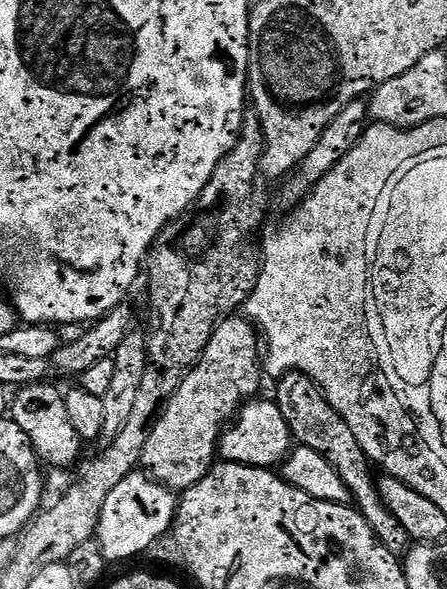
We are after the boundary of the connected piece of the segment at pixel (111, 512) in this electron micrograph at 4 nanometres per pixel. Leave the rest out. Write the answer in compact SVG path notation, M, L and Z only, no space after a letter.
M135 473L124 477L124 481L120 481L120 485L108 493L108 501L104 501L98 522L96 538L106 560L145 556L157 539L167 538L178 517L178 500L175 492L151 479L149 474Z

